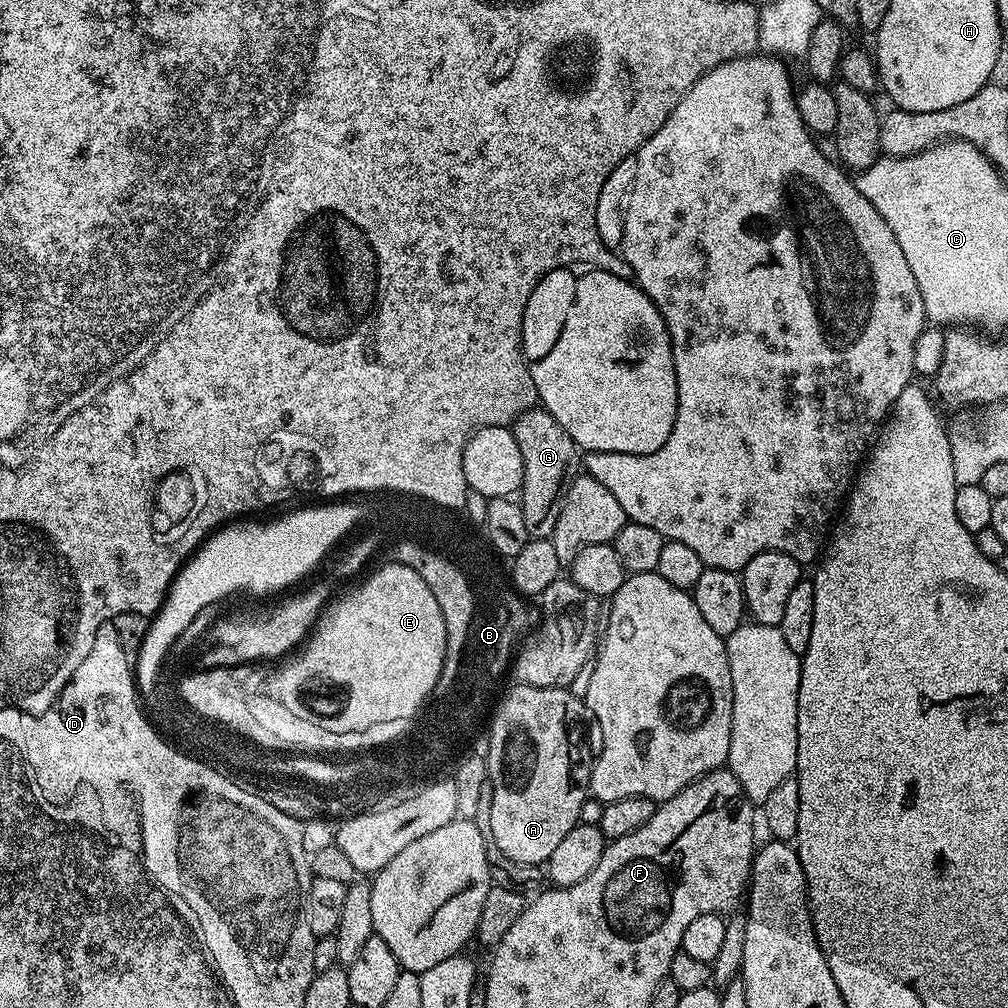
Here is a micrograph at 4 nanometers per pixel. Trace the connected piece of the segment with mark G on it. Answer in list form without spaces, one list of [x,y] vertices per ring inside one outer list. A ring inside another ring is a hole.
[[[537,406],[521,412],[510,425],[518,450],[522,450],[522,486],[518,493],[522,518],[526,518],[526,534],[534,540],[549,539],[558,522],[560,501],[578,468],[578,449],[574,438],[558,426],[544,407]]]

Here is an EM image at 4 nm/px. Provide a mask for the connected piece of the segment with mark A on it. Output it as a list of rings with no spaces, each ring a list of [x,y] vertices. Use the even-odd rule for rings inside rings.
[[[513,683],[511,687],[512,689],[504,697],[502,695],[499,697],[498,703],[490,716],[492,733],[486,736],[488,783],[492,786],[492,801],[490,802],[493,809],[492,821],[490,821],[491,843],[496,844],[498,850],[502,850],[502,854],[506,854],[506,858],[510,858],[515,864],[544,866],[547,865],[550,854],[554,854],[555,848],[562,842],[562,838],[566,838],[566,834],[570,834],[570,830],[579,821],[582,802],[589,799],[588,783],[592,773],[593,757],[590,752],[588,756],[588,748],[584,745],[584,724],[580,721],[581,701],[568,688],[539,688],[538,686],[526,686],[517,683]]]

